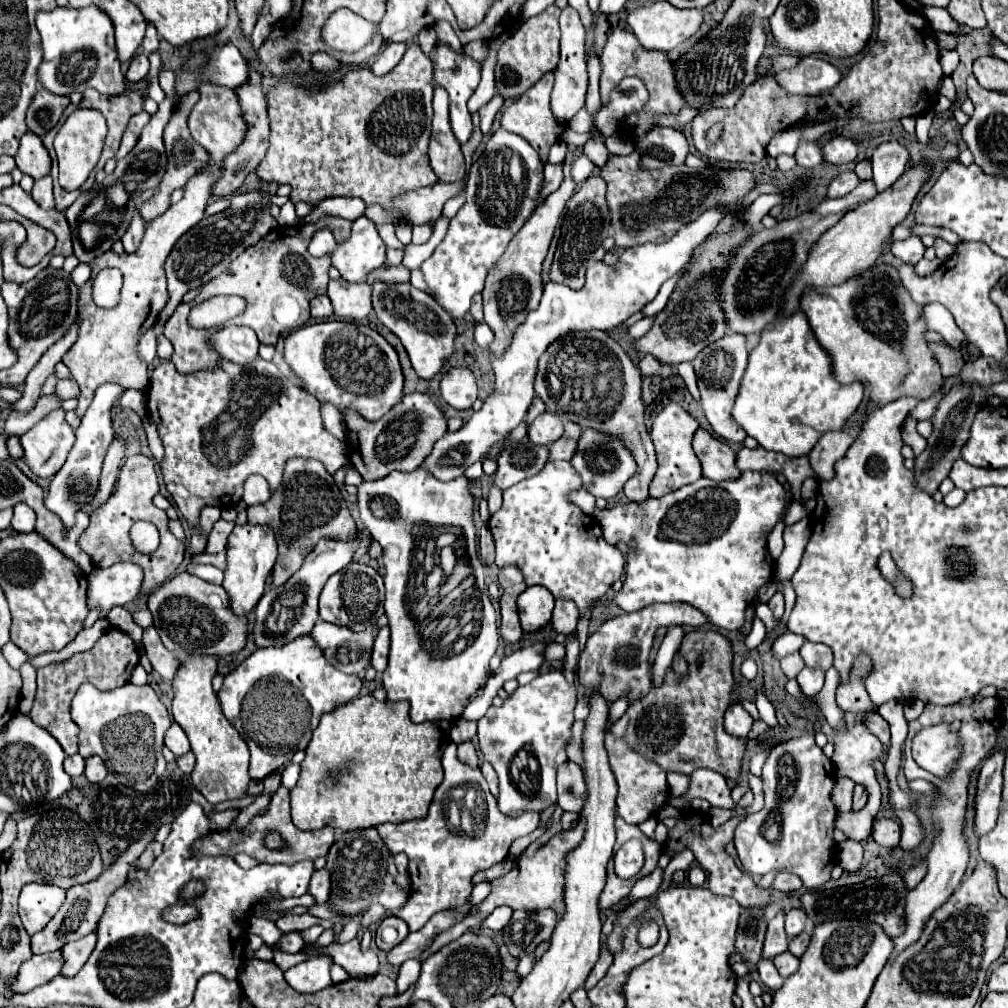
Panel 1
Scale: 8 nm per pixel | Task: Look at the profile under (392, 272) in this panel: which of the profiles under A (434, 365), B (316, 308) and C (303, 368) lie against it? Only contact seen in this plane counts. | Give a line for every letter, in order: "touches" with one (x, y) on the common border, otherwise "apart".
A: touches (388, 282)
B: apart
C: apart

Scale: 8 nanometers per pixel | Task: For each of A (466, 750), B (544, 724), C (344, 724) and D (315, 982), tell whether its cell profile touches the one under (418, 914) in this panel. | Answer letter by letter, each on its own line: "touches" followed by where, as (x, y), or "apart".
A: touches (462, 761)
B: touches (515, 814)
C: touches (432, 797)
D: apart

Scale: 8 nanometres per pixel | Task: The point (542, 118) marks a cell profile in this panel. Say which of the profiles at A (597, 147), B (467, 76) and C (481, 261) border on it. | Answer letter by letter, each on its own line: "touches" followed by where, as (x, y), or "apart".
A: apart
B: apart
C: touches (525, 141)

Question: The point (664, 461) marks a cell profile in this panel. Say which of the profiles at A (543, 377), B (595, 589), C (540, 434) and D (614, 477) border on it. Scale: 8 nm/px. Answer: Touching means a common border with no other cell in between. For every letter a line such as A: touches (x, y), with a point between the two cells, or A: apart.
A: touches (656, 462)
B: apart
C: apart
D: apart

